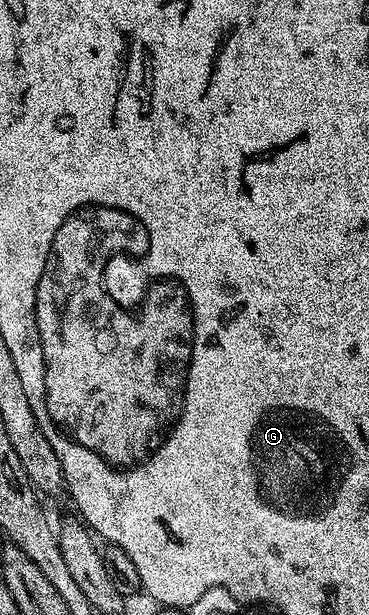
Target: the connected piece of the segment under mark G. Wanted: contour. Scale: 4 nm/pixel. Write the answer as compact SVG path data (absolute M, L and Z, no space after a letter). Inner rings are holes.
M272 404L272 408L264 408L256 416L252 432L248 432L248 464L252 464L256 496L260 496L264 508L272 508L280 516L292 516L292 520L324 520L336 508L336 500L344 492L344 480L352 472L352 448L348 448L348 440L340 436L340 428L328 416L320 416L312 408L300 408L300 404Z

